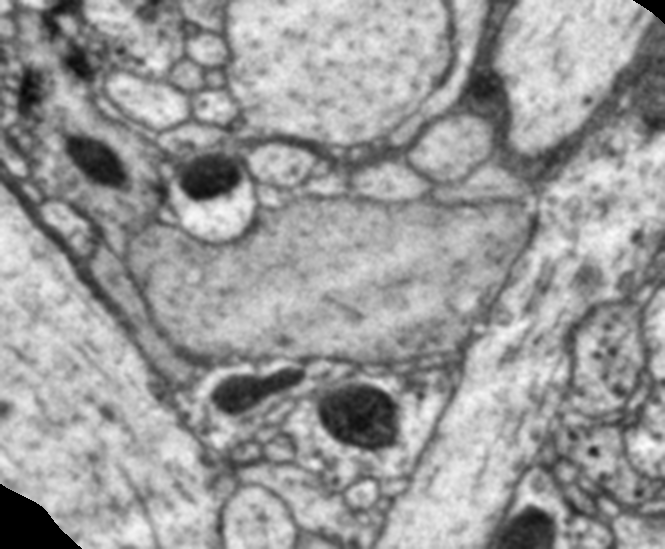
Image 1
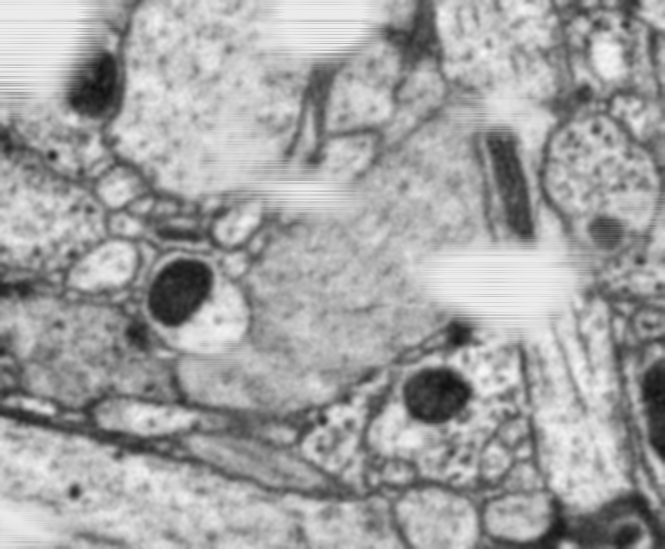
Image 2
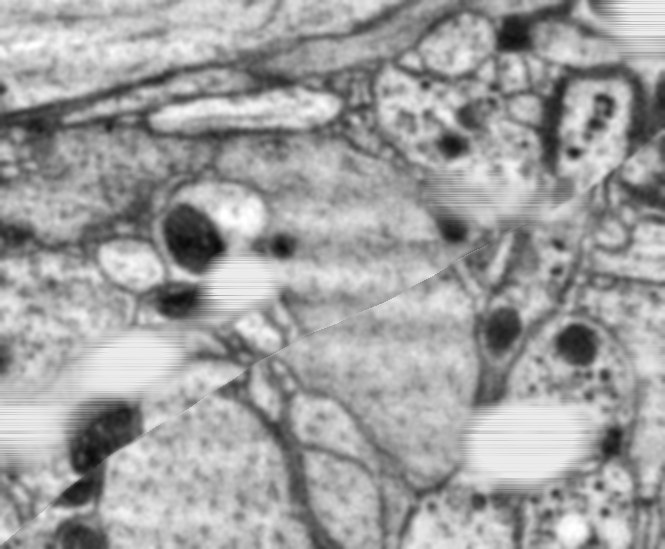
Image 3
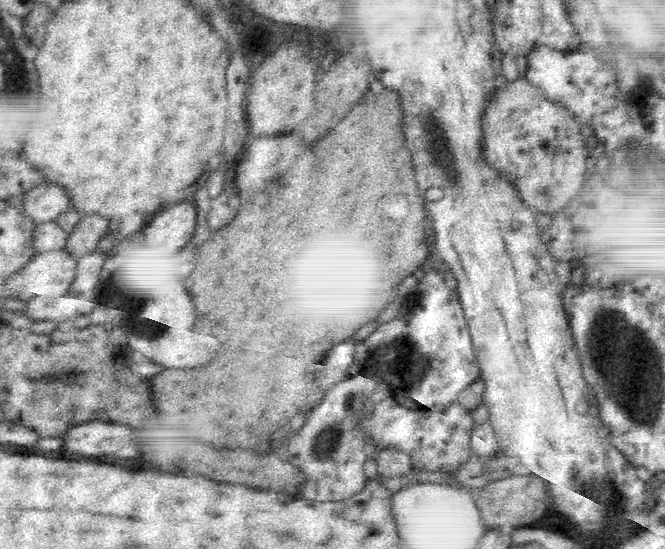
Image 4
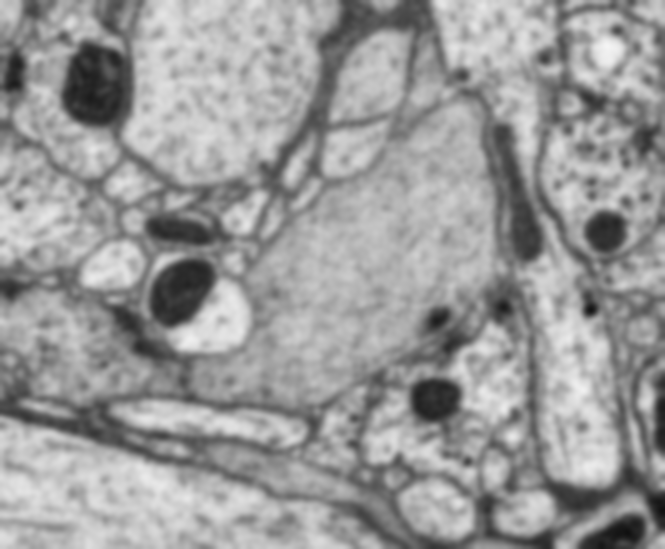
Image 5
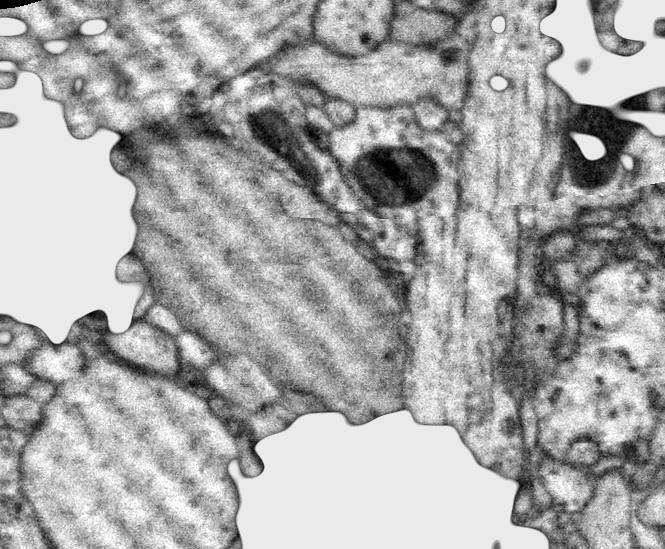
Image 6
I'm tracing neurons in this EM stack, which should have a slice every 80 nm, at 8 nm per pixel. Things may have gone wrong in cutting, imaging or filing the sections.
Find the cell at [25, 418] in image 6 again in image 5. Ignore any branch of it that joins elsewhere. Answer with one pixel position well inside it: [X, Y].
[134, 180]

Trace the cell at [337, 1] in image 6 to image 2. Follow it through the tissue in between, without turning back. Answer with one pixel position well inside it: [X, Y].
[434, 520]

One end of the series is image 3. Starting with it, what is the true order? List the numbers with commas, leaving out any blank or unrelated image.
3, 5, 2, 4, 1, 6

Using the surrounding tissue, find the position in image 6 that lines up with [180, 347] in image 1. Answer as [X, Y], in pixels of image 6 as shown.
[198, 141]

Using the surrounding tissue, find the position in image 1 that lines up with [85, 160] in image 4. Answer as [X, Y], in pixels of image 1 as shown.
[277, 52]

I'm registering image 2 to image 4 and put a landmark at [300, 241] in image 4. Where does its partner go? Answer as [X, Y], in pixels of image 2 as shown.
[358, 255]

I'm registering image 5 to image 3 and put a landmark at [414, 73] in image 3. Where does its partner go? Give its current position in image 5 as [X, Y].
[395, 469]

